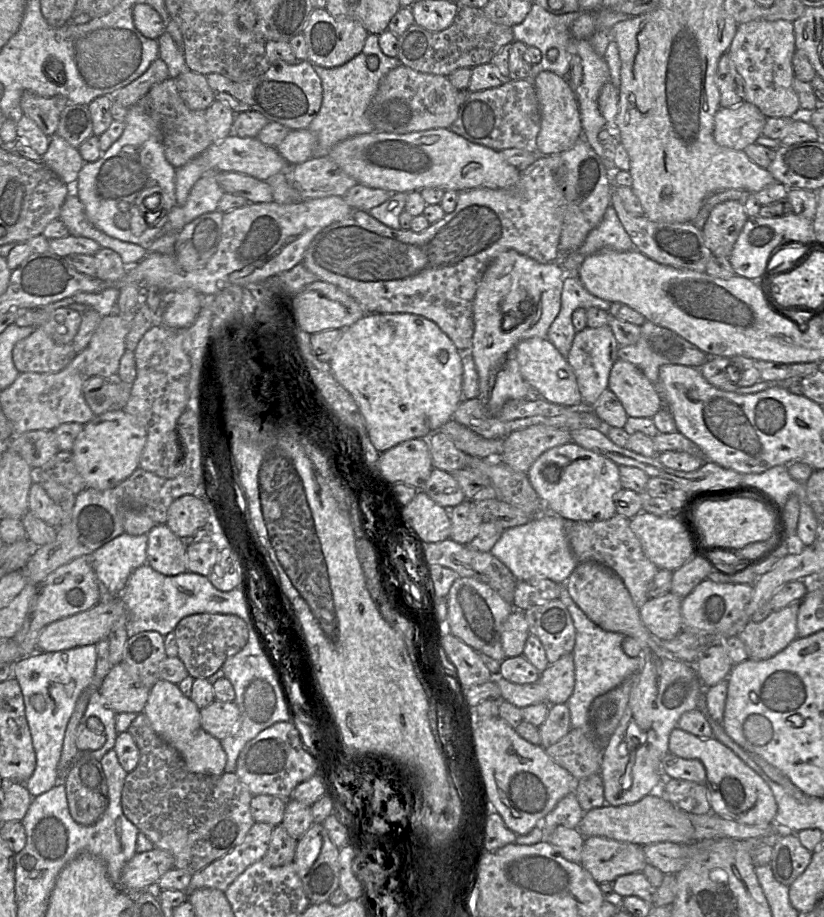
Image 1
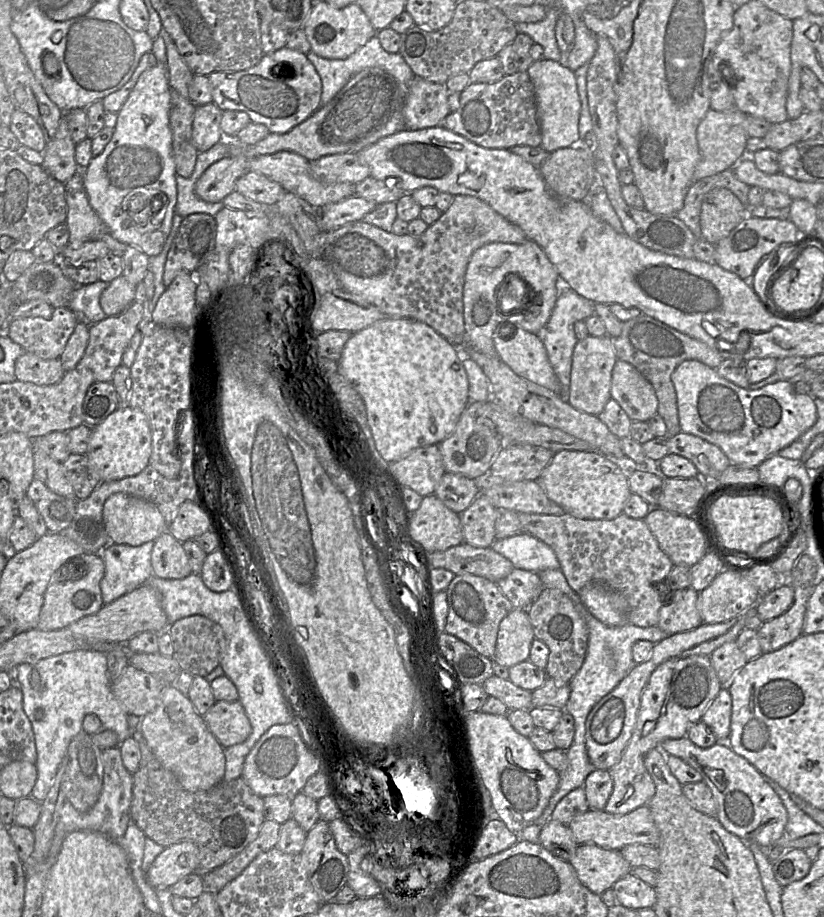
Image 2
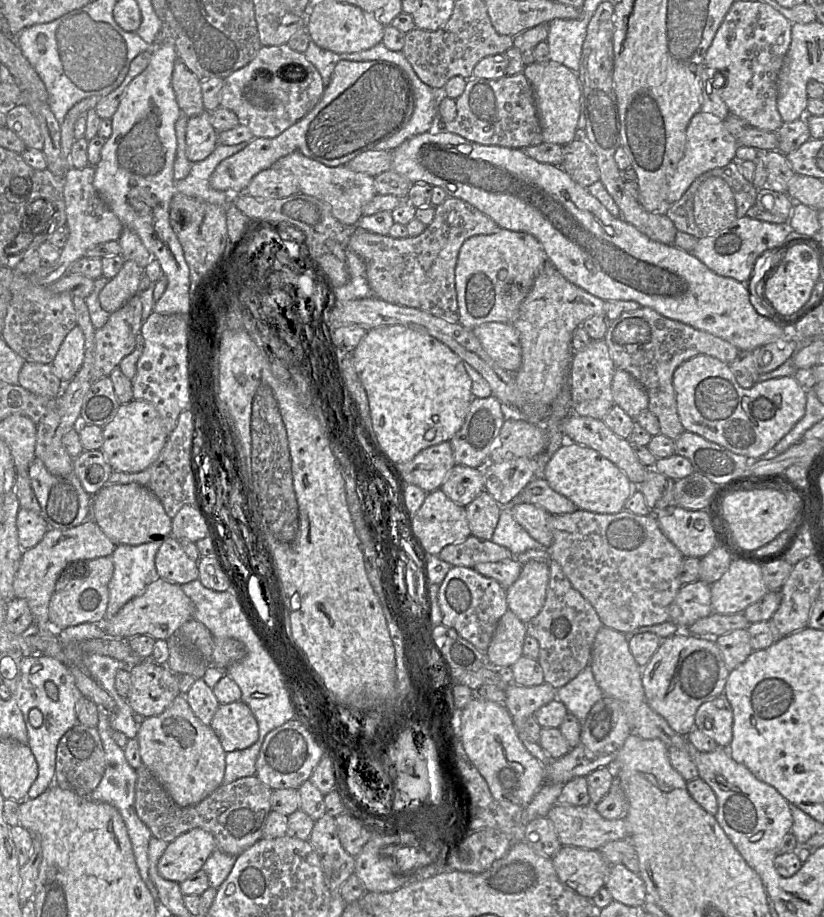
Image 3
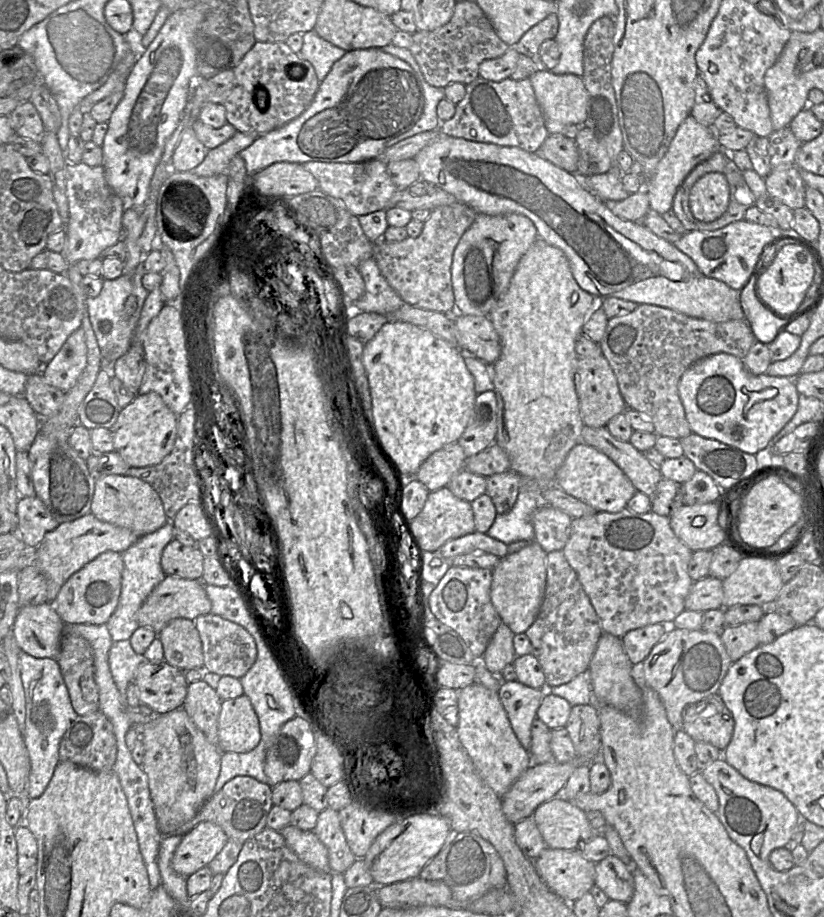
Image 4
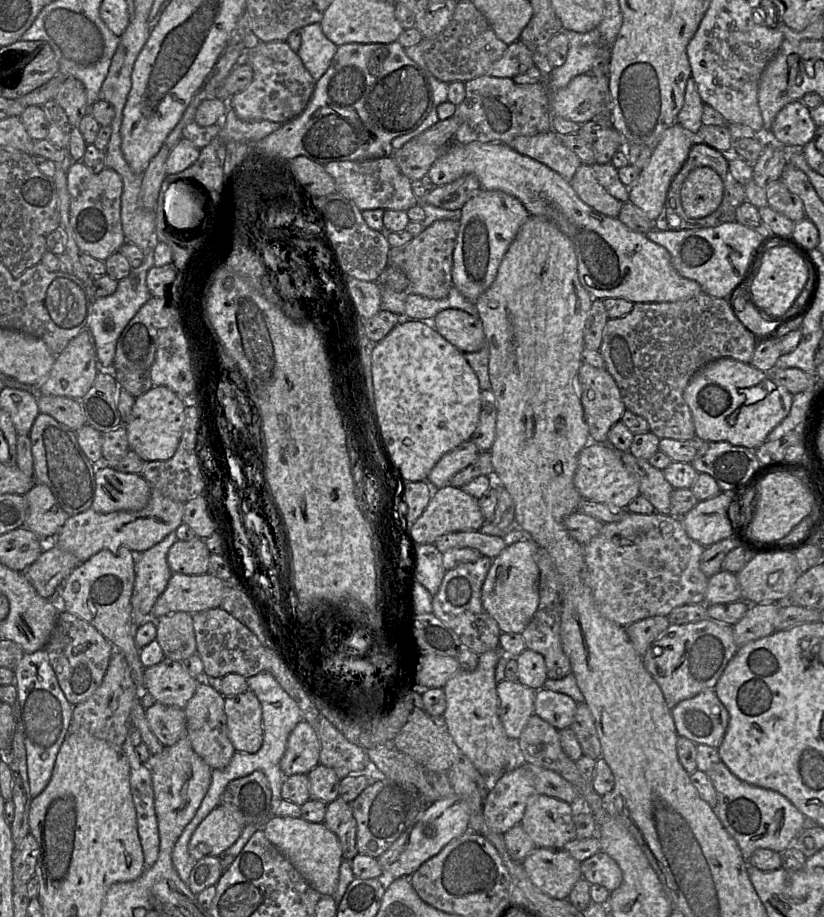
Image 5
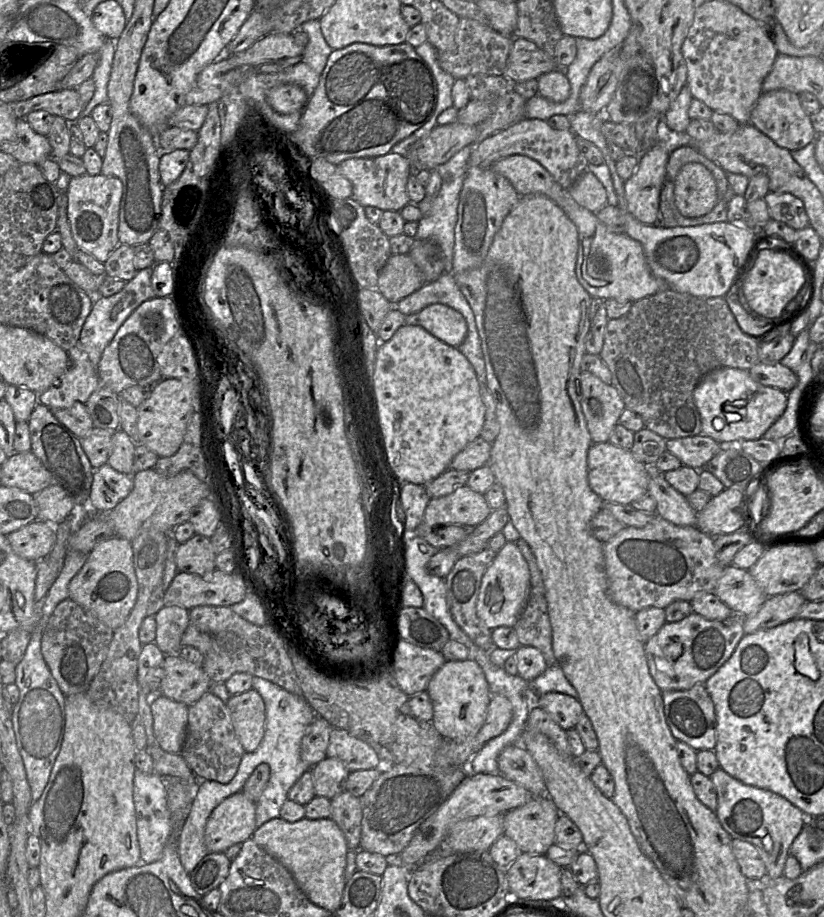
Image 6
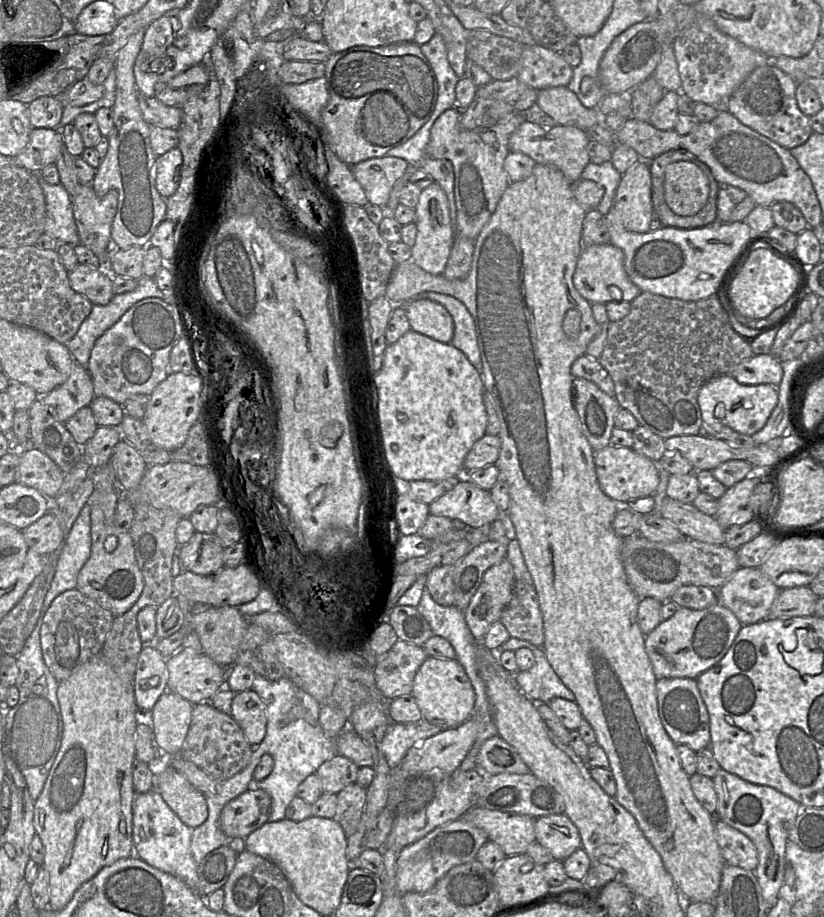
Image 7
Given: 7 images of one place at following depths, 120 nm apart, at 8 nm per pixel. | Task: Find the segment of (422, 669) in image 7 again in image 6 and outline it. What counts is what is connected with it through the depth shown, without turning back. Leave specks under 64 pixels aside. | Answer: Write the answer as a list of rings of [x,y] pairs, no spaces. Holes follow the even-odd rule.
[[[473,660],[446,661],[427,686],[433,705],[432,723],[443,738],[465,740],[475,735],[485,722],[491,700],[482,668]]]

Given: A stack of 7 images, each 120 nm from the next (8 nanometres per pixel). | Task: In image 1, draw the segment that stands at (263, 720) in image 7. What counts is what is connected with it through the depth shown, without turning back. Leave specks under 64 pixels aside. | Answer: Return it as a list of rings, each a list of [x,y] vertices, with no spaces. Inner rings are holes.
[[[215,700],[200,710],[202,728],[219,741],[231,737],[240,728],[241,715],[235,702]]]

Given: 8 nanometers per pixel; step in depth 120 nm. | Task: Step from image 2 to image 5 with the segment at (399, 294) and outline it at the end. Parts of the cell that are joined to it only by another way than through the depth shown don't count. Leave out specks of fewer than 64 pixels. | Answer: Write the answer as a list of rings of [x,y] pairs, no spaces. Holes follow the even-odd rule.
[[[437,220],[404,246],[390,248],[388,265],[398,266],[406,274],[410,281],[409,292],[431,299],[448,295],[453,286],[453,251],[459,227],[460,221],[457,220]]]

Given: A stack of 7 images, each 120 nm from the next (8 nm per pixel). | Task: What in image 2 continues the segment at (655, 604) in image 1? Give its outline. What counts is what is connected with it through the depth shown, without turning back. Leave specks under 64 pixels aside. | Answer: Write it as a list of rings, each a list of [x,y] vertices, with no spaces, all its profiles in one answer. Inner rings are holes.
[[[691,587],[672,591],[672,596],[659,611],[657,626],[668,635],[673,635],[703,624],[697,608],[698,595],[699,592]]]

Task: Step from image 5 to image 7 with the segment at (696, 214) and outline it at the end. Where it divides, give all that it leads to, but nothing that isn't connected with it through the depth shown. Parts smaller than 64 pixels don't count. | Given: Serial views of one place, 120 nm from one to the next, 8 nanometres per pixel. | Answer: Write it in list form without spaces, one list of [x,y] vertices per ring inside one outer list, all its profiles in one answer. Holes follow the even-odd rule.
[[[674,162],[665,170],[664,193],[667,205],[675,214],[694,216],[708,200],[709,180],[692,162]]]

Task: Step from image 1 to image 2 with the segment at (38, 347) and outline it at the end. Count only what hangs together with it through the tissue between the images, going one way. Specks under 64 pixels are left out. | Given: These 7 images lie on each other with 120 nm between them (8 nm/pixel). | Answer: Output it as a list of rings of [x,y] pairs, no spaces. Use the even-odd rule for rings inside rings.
[[[25,352],[15,363],[16,380],[39,386],[56,384],[64,374],[60,358],[45,360]]]

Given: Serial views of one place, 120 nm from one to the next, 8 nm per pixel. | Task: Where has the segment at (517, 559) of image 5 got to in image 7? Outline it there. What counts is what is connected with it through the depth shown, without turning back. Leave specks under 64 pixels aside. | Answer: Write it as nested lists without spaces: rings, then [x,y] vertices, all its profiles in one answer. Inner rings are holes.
[[[506,557],[485,572],[482,583],[464,612],[466,624],[477,641],[482,641],[489,626],[499,621],[511,600],[513,583],[513,566]]]

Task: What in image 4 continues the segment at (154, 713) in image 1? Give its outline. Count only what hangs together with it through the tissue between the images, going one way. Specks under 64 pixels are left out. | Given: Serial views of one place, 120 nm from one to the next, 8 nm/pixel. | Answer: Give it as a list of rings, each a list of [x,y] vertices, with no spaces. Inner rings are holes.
[[[183,707],[155,715],[141,728],[140,739],[145,750],[142,769],[148,778],[157,826],[163,837],[172,836],[214,794],[222,752],[207,740]]]

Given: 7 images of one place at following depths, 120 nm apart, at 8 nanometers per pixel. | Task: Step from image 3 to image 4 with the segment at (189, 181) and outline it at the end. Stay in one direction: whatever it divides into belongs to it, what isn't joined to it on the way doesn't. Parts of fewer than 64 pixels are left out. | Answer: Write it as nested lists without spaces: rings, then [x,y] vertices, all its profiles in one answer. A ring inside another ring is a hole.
[[[237,131],[229,140],[216,148],[210,149],[204,161],[192,169],[191,172],[201,177],[210,177],[219,174],[228,175],[228,166],[231,160],[259,137],[258,134]]]

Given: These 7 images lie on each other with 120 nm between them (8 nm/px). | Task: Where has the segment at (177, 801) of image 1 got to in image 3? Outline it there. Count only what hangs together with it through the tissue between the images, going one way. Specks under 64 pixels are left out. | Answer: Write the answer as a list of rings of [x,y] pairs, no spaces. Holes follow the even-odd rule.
[[[142,764],[137,770],[134,807],[139,819],[155,838],[168,844],[181,834],[201,828],[213,835],[216,850],[238,856],[263,837],[263,828],[271,811],[272,789],[257,776],[222,784],[204,800],[193,806],[178,806],[157,778]]]

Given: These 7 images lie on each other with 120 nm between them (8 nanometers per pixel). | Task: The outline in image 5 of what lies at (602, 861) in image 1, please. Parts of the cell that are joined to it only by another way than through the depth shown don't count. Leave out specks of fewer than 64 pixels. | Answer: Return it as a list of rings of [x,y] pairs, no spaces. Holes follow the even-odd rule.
[[[535,847],[522,865],[532,883],[556,899],[567,899],[575,883],[582,878],[581,862],[564,849]]]

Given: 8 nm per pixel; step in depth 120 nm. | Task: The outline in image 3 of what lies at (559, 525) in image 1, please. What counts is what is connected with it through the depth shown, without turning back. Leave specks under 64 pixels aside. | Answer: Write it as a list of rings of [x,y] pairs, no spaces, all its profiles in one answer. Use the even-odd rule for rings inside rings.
[[[511,505],[504,506],[491,541],[508,549],[513,557],[534,549],[542,548],[528,532],[514,519],[511,513]]]

